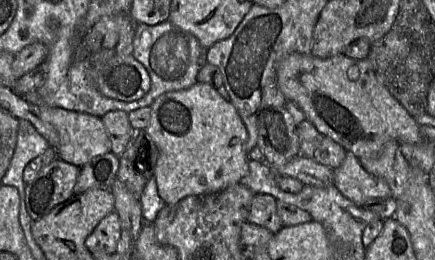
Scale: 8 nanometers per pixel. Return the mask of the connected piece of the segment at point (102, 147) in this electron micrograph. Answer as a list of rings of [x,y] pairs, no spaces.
[[[37,91],[21,96],[29,104],[40,109],[40,117],[43,121],[50,122],[56,128],[59,134],[59,145],[56,149],[59,159],[82,167],[93,158],[111,151],[111,141],[100,117],[59,107],[51,107],[43,101]]]

